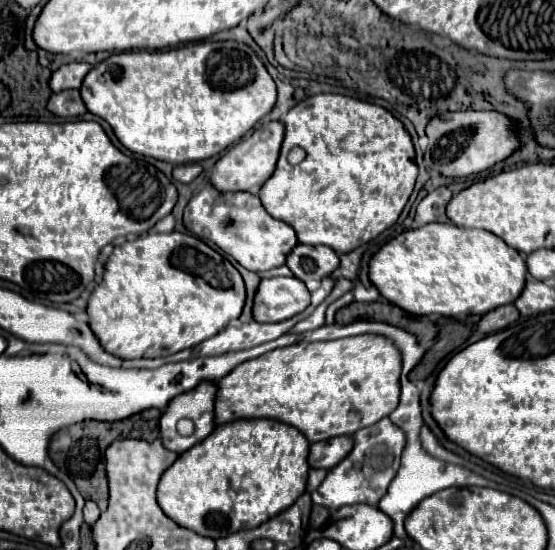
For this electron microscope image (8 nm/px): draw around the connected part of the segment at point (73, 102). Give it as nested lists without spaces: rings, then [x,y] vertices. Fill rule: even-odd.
[[[65,89],[61,93],[53,93],[47,103],[47,109],[59,117],[75,117],[87,113],[79,89]]]

